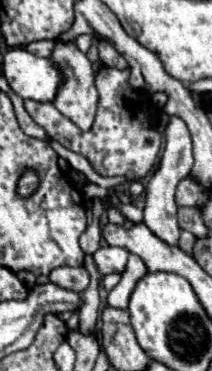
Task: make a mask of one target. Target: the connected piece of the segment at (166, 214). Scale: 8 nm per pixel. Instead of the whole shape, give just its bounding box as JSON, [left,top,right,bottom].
[144,117,192,245]

